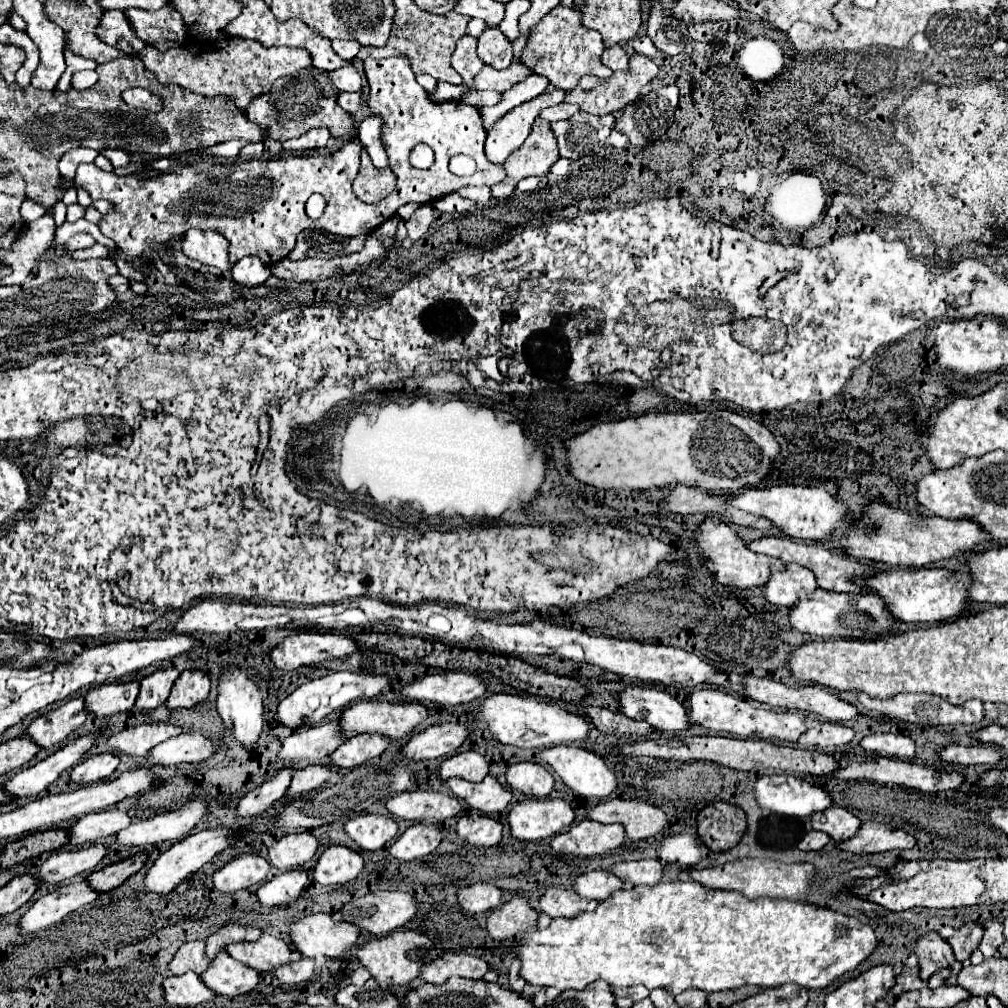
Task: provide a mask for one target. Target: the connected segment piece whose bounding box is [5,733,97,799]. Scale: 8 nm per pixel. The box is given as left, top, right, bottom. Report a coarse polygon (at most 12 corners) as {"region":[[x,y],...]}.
{"region":[[83,735],[21,769],[5,791],[17,799],[47,789],[95,745]]}

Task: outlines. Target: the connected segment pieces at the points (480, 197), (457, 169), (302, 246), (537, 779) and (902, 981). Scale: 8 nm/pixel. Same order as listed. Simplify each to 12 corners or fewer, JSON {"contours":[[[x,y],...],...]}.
{"contours":[[[461,187],[457,193],[477,203],[491,199],[489,187]],[[459,154],[450,159],[450,171],[457,176],[470,176],[476,163]],[[303,229],[291,261],[337,257],[363,249],[365,235],[345,239]],[[539,763],[507,769],[511,789],[527,797],[547,797],[553,775]],[[903,967],[897,983],[893,995],[909,989],[923,989],[927,981],[919,977],[919,967]]]}

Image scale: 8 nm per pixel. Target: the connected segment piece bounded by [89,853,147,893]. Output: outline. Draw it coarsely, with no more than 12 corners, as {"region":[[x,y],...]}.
{"region":[[137,853],[89,875],[99,891],[111,891],[141,871],[147,853]]}

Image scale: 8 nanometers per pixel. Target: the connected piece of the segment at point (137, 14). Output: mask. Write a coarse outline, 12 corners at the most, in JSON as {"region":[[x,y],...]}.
{"region":[[167,5],[127,9],[135,35],[159,51],[185,43],[183,19]]}

